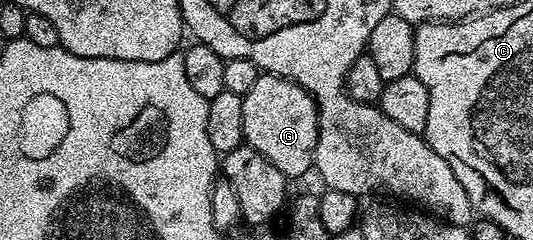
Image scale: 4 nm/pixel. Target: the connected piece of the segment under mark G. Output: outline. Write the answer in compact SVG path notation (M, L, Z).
M259 73L256 84L242 95L244 142L256 148L264 160L284 172L287 180L302 178L314 170L318 143L318 106L300 84L275 74Z

